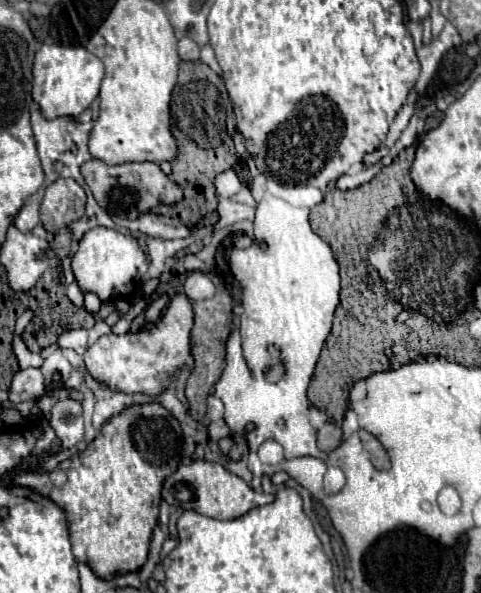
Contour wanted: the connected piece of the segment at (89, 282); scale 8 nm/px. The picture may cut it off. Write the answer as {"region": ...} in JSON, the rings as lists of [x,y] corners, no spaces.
{"region":[[[99,226],[79,240],[79,248],[73,256],[73,274],[81,292],[95,292],[103,302],[131,300],[147,274],[147,256],[131,234]]]}

